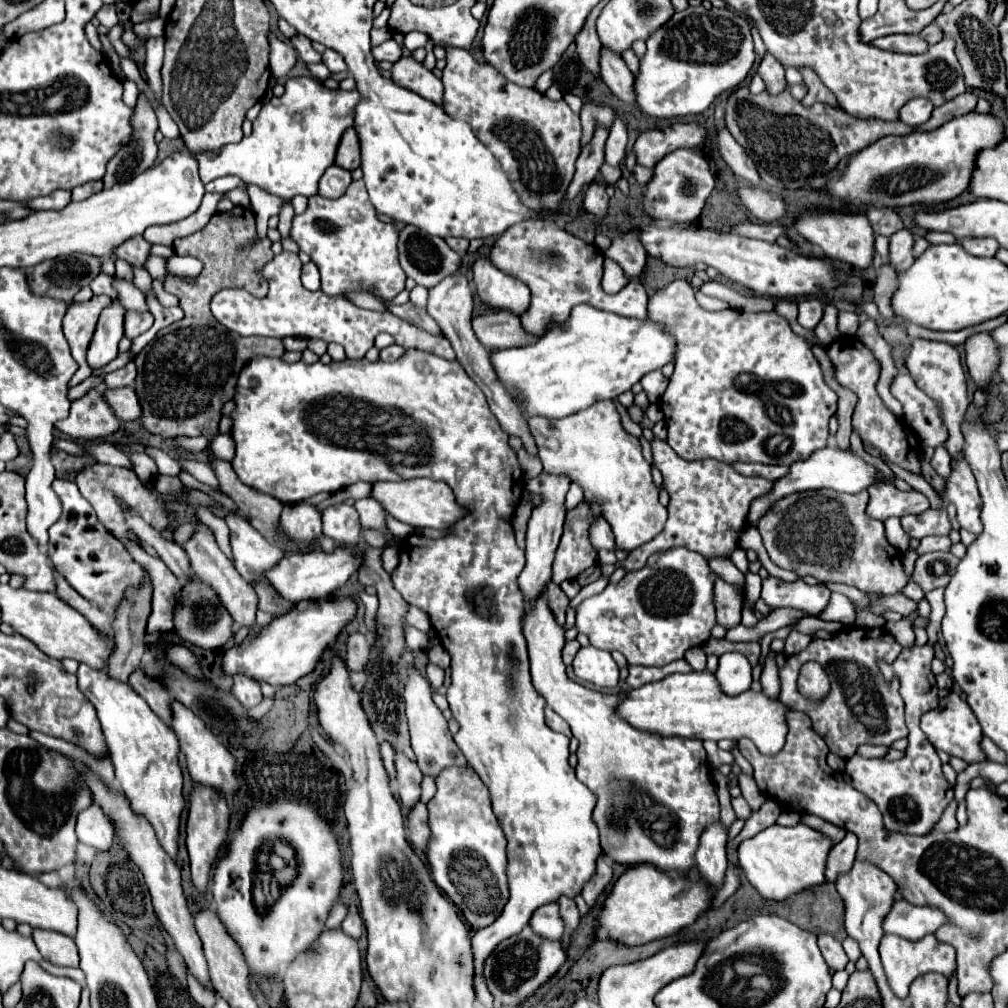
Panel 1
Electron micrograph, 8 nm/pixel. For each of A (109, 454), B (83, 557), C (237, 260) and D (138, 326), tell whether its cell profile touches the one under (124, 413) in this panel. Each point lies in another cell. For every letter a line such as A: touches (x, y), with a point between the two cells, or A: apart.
A: apart
B: apart
C: touches (138, 401)
D: apart

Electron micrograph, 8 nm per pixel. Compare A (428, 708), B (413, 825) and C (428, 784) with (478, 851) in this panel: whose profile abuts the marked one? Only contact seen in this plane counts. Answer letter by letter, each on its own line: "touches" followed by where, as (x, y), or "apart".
A: touches (449, 767)
B: touches (429, 826)
C: touches (436, 791)

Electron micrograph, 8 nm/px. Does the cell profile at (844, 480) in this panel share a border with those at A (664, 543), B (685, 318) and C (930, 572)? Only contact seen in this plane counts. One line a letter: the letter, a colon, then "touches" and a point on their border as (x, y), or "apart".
A: touches (759, 497)
B: touches (809, 455)
C: apart

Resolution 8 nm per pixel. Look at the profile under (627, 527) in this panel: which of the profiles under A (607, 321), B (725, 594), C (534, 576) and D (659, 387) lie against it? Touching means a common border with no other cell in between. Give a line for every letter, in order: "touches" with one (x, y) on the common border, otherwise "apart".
A: touches (573, 413)
B: apart
C: touches (558, 474)
D: apart

